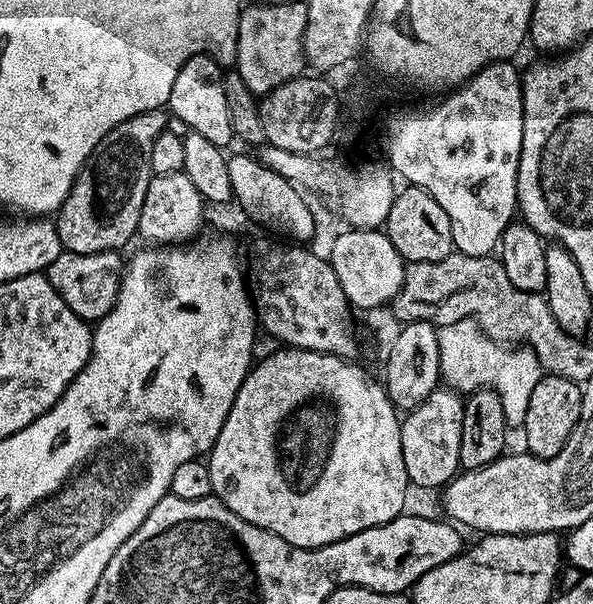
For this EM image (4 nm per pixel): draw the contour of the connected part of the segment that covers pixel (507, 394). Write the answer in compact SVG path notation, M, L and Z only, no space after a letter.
M461 319L452 325L444 325L437 328L437 333L441 382L455 393L469 393L482 387L492 388L500 397L500 405L504 405L507 428L521 428L526 422L532 389L536 389L544 374L533 351L522 345L513 349L503 345L497 338L485 335L473 319Z

